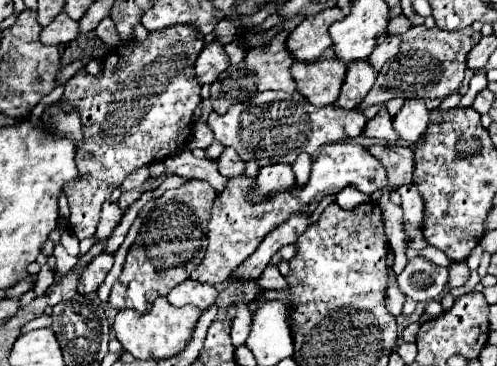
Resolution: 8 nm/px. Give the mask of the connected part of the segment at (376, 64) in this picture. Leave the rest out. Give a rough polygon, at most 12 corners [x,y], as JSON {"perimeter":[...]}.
{"perimeter":[[388,35],[368,59],[374,71],[398,53],[400,37]]}

